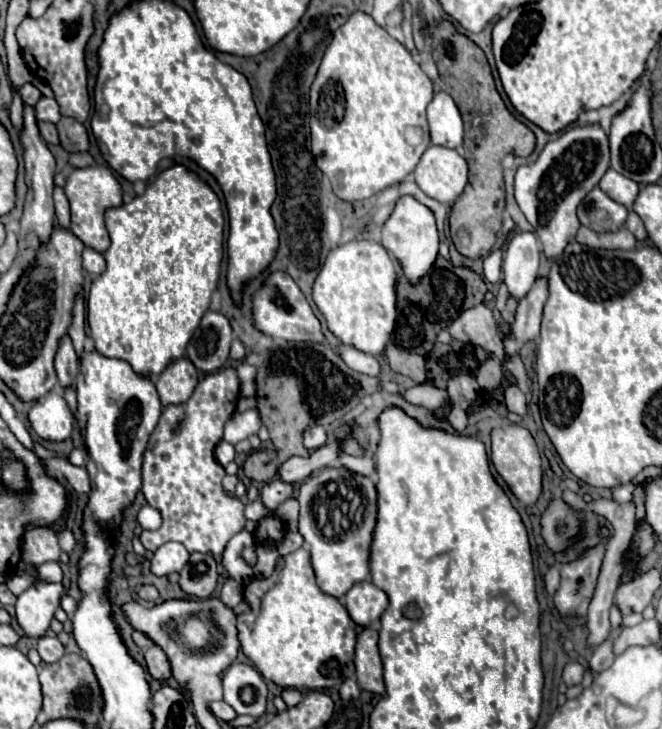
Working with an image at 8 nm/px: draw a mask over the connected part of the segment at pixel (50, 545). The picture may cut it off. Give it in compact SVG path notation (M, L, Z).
M28 524L24 534L24 554L22 560L40 566L48 560L58 560L60 546L56 540L56 534L48 526L40 524Z

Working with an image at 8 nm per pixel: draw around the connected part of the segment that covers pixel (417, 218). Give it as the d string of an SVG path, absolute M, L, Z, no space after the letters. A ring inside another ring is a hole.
M402 196L396 202L394 212L382 226L382 246L394 254L394 258L398 260L404 272L404 278L408 278L408 284L416 286L416 282L420 282L420 278L432 270L438 258L440 238L438 238L434 212L422 202L418 202L414 196Z

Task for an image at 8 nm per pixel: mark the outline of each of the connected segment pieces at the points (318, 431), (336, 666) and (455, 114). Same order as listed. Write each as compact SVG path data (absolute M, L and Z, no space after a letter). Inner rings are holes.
M314 426L314 428L306 428L304 432L304 446L308 450L318 450L320 446L326 444L326 430L322 426Z
M298 548L282 558L278 584L264 594L260 612L240 616L238 638L242 652L254 662L258 672L280 688L338 688L346 678L354 678L356 672L352 618L338 598L318 588L306 548Z
M438 92L434 100L428 104L428 126L430 126L432 144L448 146L448 148L462 146L464 140L462 116L452 96L448 96L446 92Z

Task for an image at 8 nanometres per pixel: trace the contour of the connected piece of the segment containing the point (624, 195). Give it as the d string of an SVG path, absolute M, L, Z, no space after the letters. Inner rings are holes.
M608 168L608 172L602 176L600 188L602 188L612 200L616 200L616 202L628 206L628 210L632 208L632 202L636 200L636 194L640 194L640 186L638 186L634 180L630 180L630 178L626 178L626 176L618 174L618 172L612 170L612 168Z

